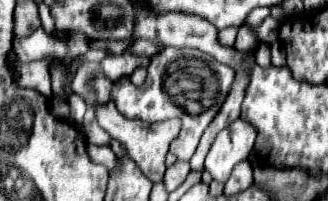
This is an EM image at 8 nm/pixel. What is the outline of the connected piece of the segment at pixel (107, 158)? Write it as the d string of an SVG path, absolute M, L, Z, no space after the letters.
M88 145L88 155L92 161L102 163L108 169L116 167L116 153L108 145Z

